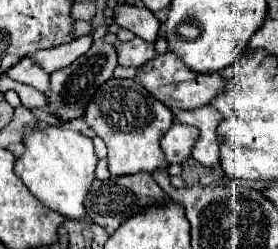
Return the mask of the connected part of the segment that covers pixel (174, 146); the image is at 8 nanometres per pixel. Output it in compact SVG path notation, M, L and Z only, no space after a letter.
M176 120L172 124L172 128L164 134L162 142L160 142L160 146L164 150L164 160L168 164L182 164L190 156L190 152L192 152L196 136L198 136L196 128L180 124Z

